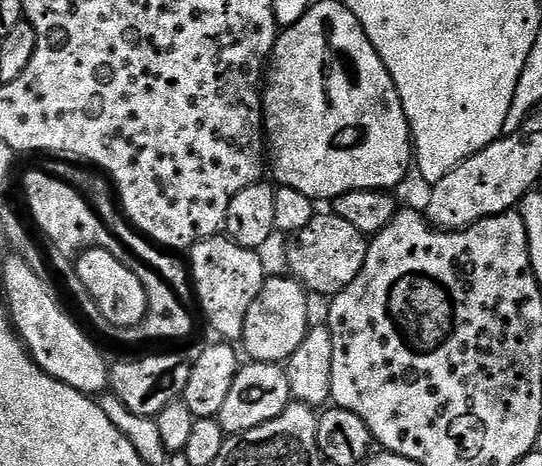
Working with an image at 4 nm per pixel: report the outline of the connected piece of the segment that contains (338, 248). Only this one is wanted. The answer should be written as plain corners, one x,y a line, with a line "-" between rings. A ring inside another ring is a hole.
316,214
304,230
293,233
290,245
286,248
286,260
290,263
289,275
302,283
307,293
319,292
325,298
333,298
348,287
360,274
364,266
368,247
367,233
356,230
344,218
333,214

